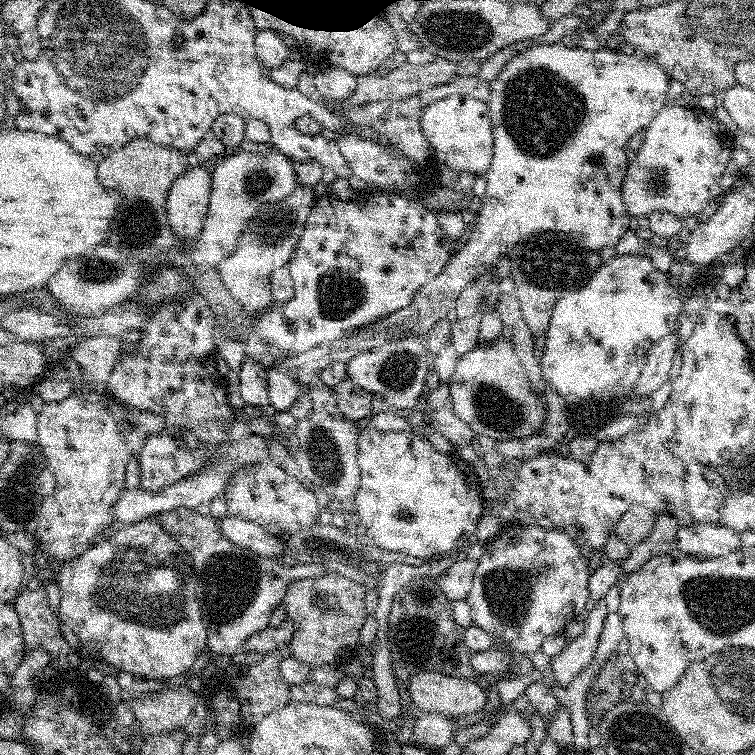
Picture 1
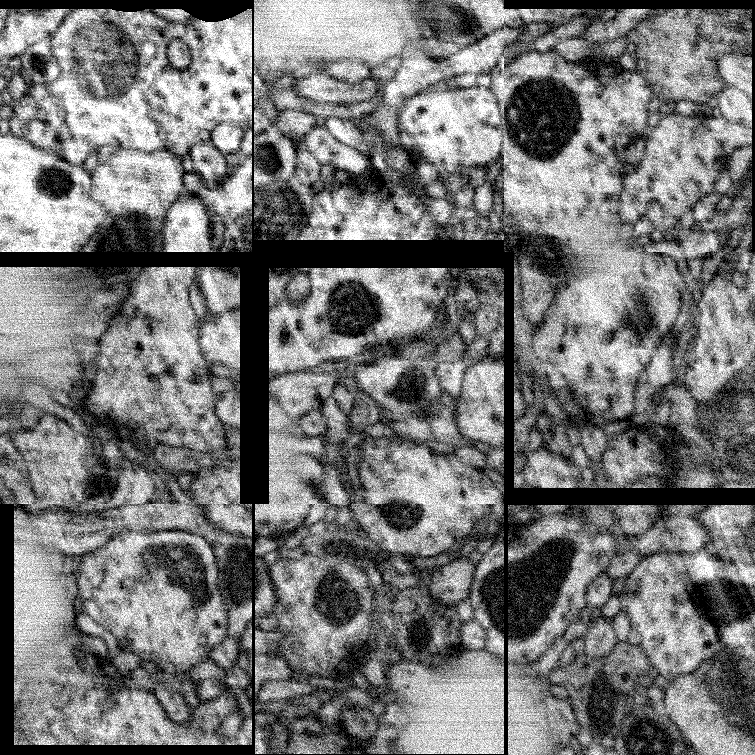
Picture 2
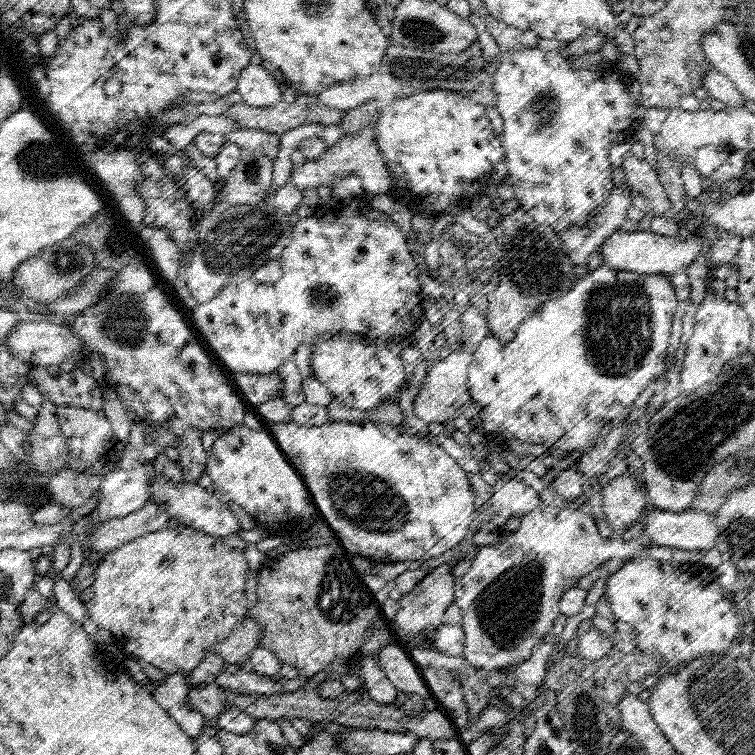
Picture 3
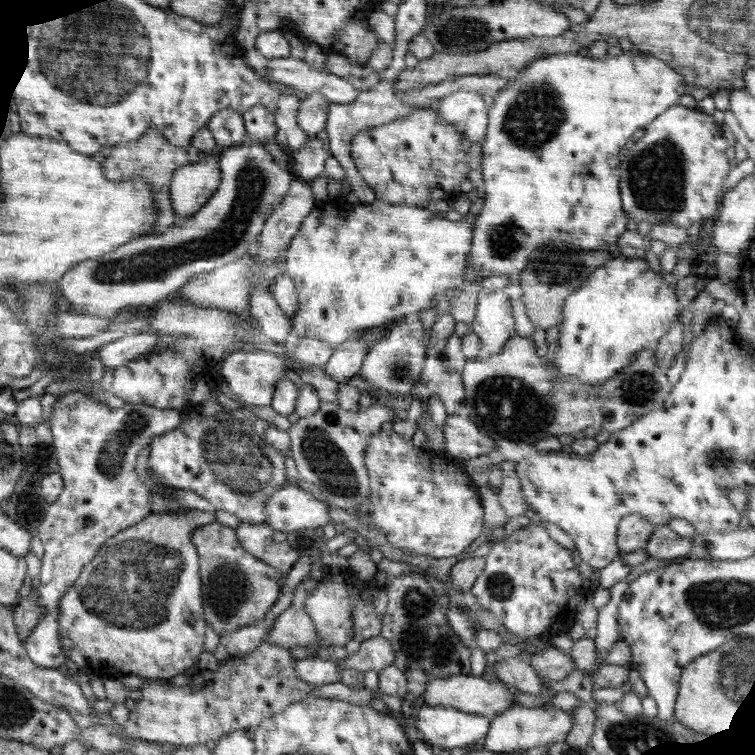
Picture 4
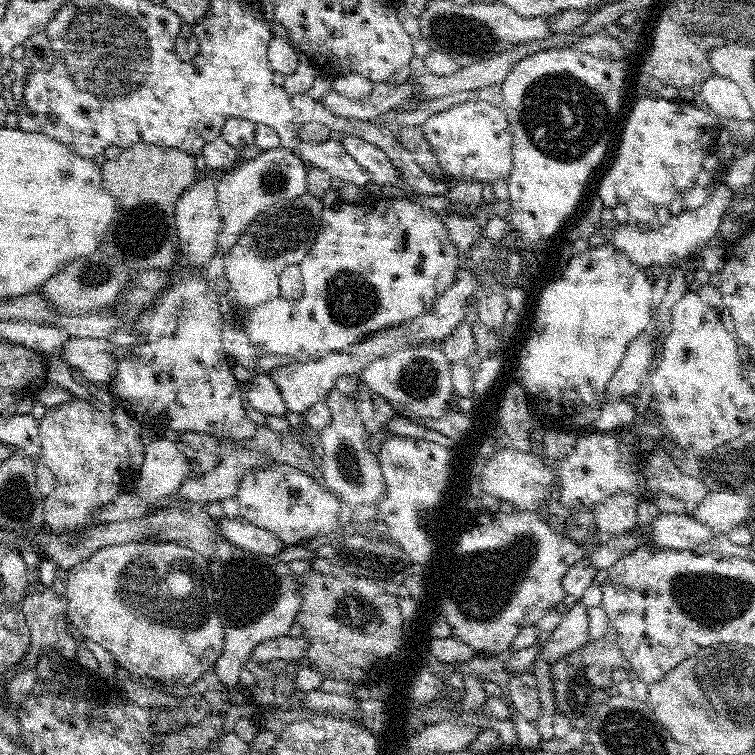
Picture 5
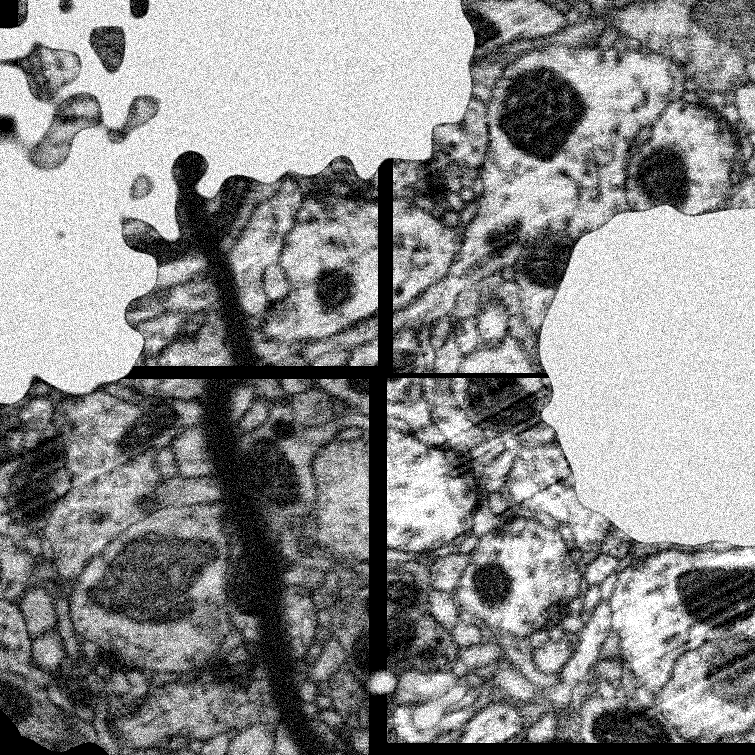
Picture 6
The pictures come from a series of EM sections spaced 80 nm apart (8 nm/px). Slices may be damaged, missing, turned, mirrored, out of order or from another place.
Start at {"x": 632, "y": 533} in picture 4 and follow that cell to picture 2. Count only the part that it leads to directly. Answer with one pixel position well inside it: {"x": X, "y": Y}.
{"x": 640, "y": 513}

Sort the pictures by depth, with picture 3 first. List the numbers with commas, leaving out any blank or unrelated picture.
3, 2, 5, 1, 6, 4

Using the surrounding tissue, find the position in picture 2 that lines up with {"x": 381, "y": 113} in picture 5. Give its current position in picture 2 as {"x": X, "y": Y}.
{"x": 371, "y": 97}

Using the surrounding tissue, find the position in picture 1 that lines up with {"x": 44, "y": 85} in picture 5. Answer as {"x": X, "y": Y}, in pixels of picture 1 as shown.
{"x": 39, "y": 83}

